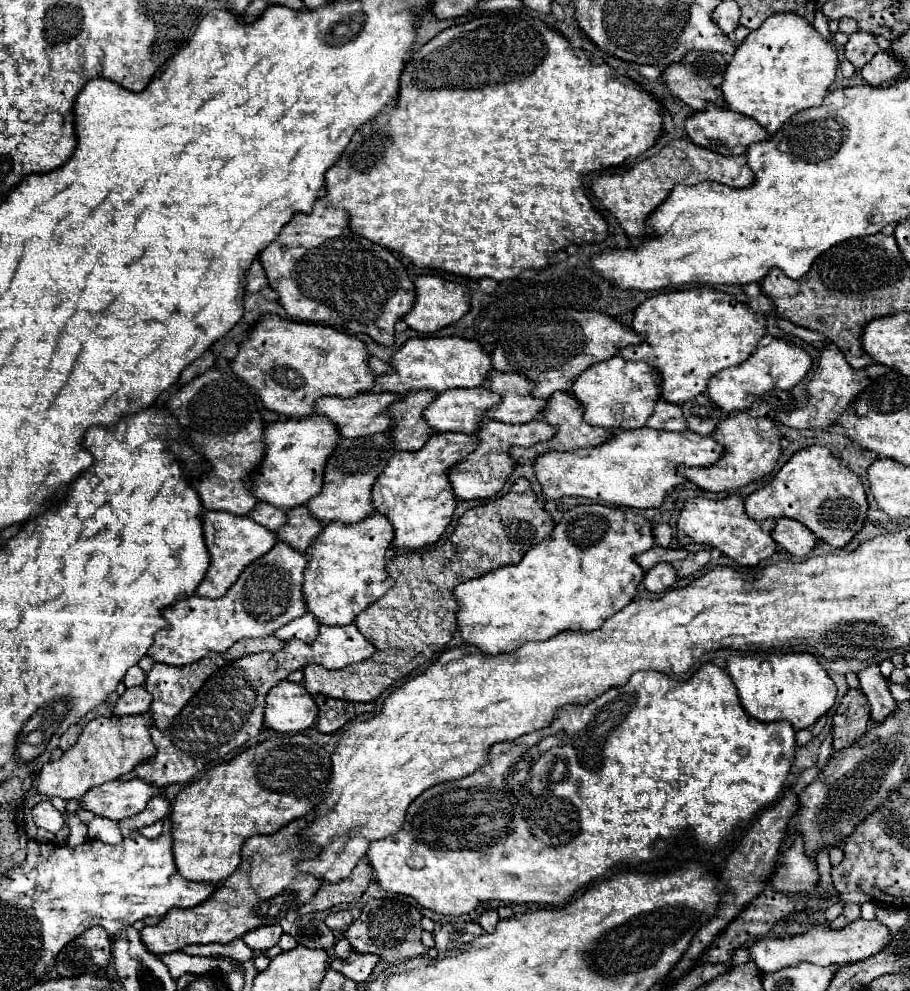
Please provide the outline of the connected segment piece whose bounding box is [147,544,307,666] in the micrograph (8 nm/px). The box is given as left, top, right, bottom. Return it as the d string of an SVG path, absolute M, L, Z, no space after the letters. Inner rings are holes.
M275 544L265 556L251 562L219 600L209 600L195 594L161 610L161 616L169 622L169 628L155 634L155 642L147 656L151 656L155 662L185 666L199 662L209 650L225 652L241 638L269 636L273 630L307 612L301 594L305 566L305 554L299 554L285 544Z

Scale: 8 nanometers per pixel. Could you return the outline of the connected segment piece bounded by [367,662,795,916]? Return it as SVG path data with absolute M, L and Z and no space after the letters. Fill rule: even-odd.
M707 662L707 664L703 664L703 666L693 674L693 678L687 680L687 682L675 682L675 680L667 678L665 674L661 674L661 678L659 678L659 676L653 674L653 672L637 672L637 674L633 674L633 676L629 678L629 682L627 682L625 686L609 688L607 692L603 692L601 696L597 696L595 700L591 700L589 704L567 704L567 706L563 706L561 710L557 710L557 718L553 718L553 722L551 722L547 728L541 728L541 730L537 730L537 732L525 734L525 736L517 738L517 742L513 740L513 742L499 742L499 744L493 744L493 746L491 746L491 752L489 752L489 762L487 762L485 766L481 766L479 770L475 770L473 774L469 774L469 776L465 776L465 778L461 778L461 780L445 782L445 784L441 784L441 786L433 786L433 788L425 790L425 792L407 808L407 818L405 818L405 824L403 824L401 832L393 834L393 836L387 836L387 838L383 838L383 840L373 840L373 842L369 844L367 860L369 860L369 864L371 864L373 872L375 872L377 884L379 884L383 890L395 892L395 894L411 896L411 898L415 898L423 908L433 910L433 912L437 912L437 914L463 916L463 914L471 912L479 902L485 902L485 900L499 900L499 902L511 902L511 904L555 904L555 906L563 906L563 904L571 902L571 900L575 898L575 894L577 894L583 886L587 886L587 884L589 884L591 880L595 880L595 878L607 876L617 864L639 866L639 864L645 864L645 862L659 862L659 858L663 858L663 856L669 854L669 848L671 848L671 846L679 846L679 842L681 842L683 836L687 836L687 842L693 842L697 848L701 848L701 850L705 850L705 852L719 852L719 850L723 850L723 848L727 846L727 838L737 834L737 828L745 828L765 806L773 804L773 802L779 798L779 794L781 794L781 790L783 790L783 786L785 786L785 782L787 782L787 778L789 778L789 774L791 774L793 760L795 760L795 728L793 728L789 722L785 722L785 720L781 720L781 722L759 722L759 720L751 718L751 716L743 710L743 706L741 706L741 702L739 702L737 688L735 688L733 680L731 680L729 674L727 674L725 670L721 670L719 666ZM653 678L659 682L657 686L651 684Z

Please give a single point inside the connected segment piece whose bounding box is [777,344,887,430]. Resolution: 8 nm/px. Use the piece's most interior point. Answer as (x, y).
(829, 392)

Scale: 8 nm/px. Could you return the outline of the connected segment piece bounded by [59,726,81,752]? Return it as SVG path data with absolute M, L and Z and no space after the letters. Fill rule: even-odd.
M71 726L63 736L61 736L61 742L59 742L59 748L65 752L65 750L69 750L71 746L73 746L73 742L77 740L77 736L79 736L79 732L81 732L81 728L79 726Z

